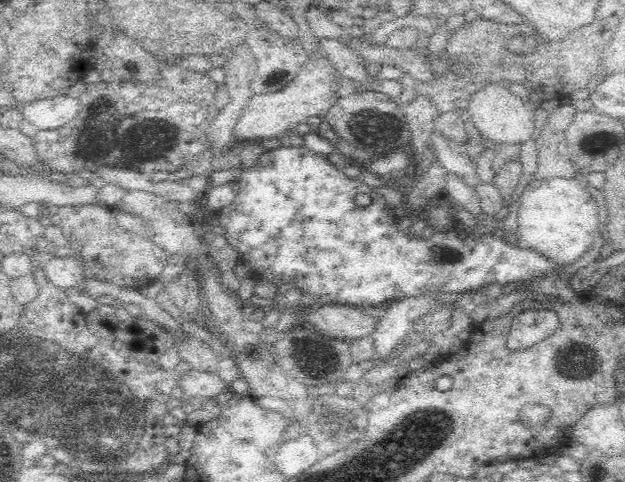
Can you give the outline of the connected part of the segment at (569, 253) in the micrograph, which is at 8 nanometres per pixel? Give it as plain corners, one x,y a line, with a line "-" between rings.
553,178
541,184
533,184
525,190
525,194
518,194
521,208
517,210
518,228
515,242
521,248
531,248
542,253
547,259
559,265
574,265
589,250
597,232
597,206
595,200
583,190
577,180
571,178

